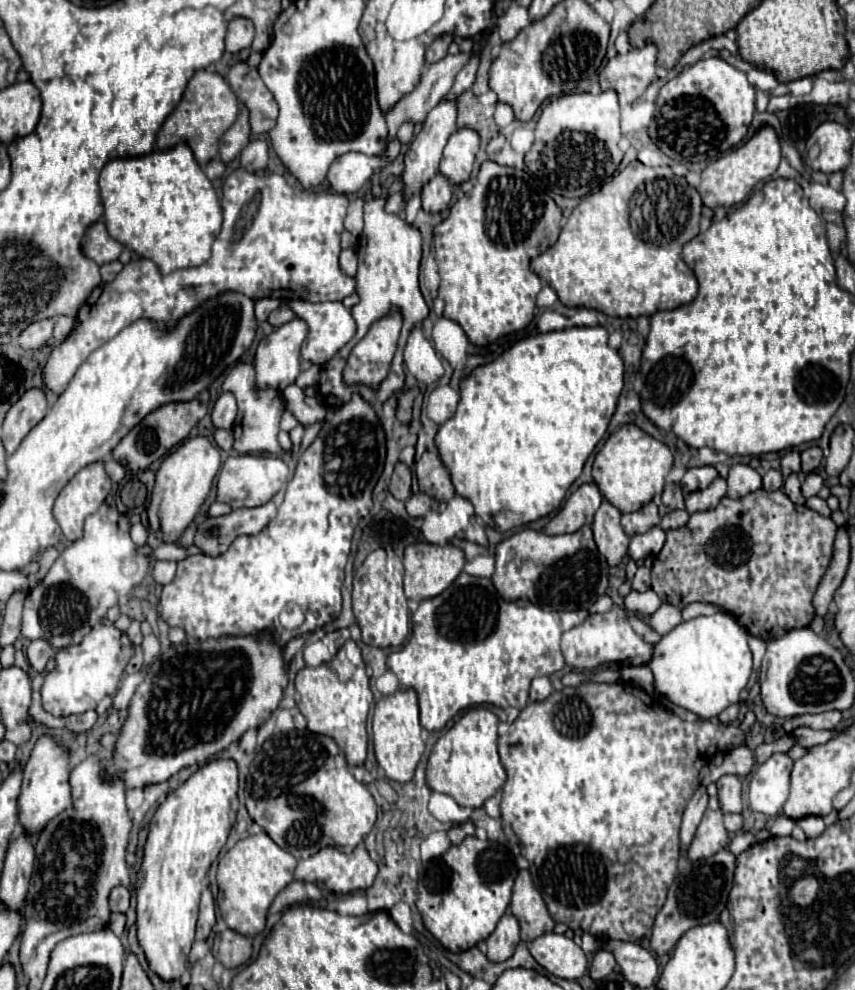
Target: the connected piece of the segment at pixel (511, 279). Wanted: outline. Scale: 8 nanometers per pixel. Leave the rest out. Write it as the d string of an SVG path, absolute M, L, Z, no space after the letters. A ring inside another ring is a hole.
M484 161L474 189L460 197L450 209L448 219L434 229L434 257L442 277L438 297L444 301L444 317L456 321L472 345L486 347L500 337L528 327L534 317L536 295L540 293L540 279L530 269L530 261L556 243L560 219L562 211L554 199L536 187L526 171Z

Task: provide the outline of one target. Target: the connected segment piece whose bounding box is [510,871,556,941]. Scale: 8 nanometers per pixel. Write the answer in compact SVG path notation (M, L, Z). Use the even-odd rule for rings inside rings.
M520 871L512 889L512 903L510 903L512 915L520 923L522 939L534 941L538 935L554 931L554 919L550 917L546 903L538 889L534 887L530 873Z

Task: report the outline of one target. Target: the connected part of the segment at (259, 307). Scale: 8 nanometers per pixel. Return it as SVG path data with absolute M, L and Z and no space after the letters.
M258 299L256 301L256 319L266 321L270 315L270 309L278 309L280 299Z

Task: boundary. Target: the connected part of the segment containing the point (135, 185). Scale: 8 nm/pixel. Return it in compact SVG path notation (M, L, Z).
M186 143L170 151L110 161L100 172L100 196L110 237L154 261L160 273L196 267L210 257L210 247L222 225L222 207Z

